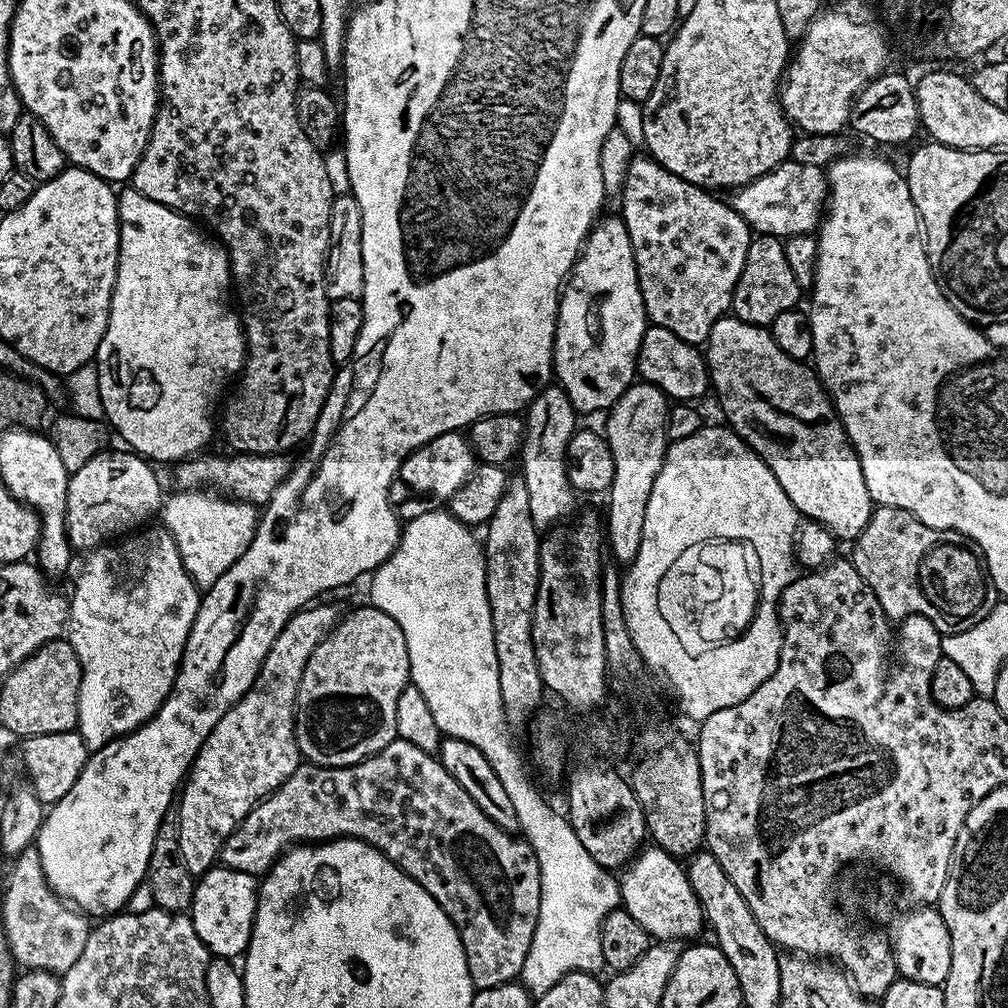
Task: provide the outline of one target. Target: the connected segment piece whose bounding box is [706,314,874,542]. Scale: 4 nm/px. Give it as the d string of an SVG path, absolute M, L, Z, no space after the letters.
M726 314L721 320L714 322L706 341L706 363L711 391L714 396L716 392L717 398L720 399L720 408L724 411L725 418L729 420L725 421L730 425L732 431L741 436L756 451L756 455L764 459L766 466L770 466L774 478L778 478L778 486L782 486L782 490L786 490L786 498L790 498L790 502L801 517L820 524L837 541L851 542L856 539L858 534L862 534L866 522L870 522L870 514L874 507L870 498L870 490L866 490L866 478L862 478L862 466L858 462L858 454L852 449L852 444L848 440L846 430L840 421L840 415L837 414L835 406L832 405L832 397L828 395L824 385L820 383L820 377L816 375L815 371L807 363L782 354L782 350L778 350L778 342L774 342L771 331L767 327L742 322L737 316L731 314Z

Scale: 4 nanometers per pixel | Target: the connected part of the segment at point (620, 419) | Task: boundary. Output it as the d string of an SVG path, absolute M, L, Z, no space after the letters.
M634 382L607 409L608 432L606 439L612 451L614 482L606 493L608 520L606 516L606 544L624 566L636 559L642 542L642 526L646 506L650 502L650 490L654 490L654 478L664 465L670 437L670 401L664 391L653 384Z

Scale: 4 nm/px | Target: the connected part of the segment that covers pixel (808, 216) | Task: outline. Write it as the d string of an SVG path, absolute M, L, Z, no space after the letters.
M791 159L783 160L778 167L771 168L766 174L758 179L751 180L743 188L735 189L734 207L736 212L748 223L753 233L765 236L803 236L811 233L821 223L822 213L826 208L826 197L828 194L828 182L823 167L802 165Z

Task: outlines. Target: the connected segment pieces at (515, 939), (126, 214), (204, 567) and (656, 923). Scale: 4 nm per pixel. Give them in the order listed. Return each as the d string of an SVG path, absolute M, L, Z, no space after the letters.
M399 738L392 740L390 746L378 750L372 756L367 756L362 762L341 768L327 768L321 764L301 762L294 770L294 774L290 774L290 778L286 778L286 782L282 782L273 792L268 793L260 803L253 806L250 814L246 814L246 818L242 818L242 822L233 830L230 838L226 838L218 860L225 868L242 870L246 874L260 878L263 877L264 873L270 871L276 865L277 860L293 846L341 838L361 840L374 846L387 860L394 862L397 868L402 869L411 880L418 882L418 886L425 888L436 899L438 906L442 906L442 910L448 915L450 922L454 922L454 926L462 938L473 989L493 988L499 984L515 981L519 977L522 966L526 962L526 954L530 950L530 942L534 938L534 930L540 913L538 858L534 854L534 850L528 845L527 840L517 838L513 833L506 832L497 826L490 818L486 818L486 814L482 814L478 802L474 802L474 798L470 798L470 794L466 794L466 790L462 790L462 786L458 786L458 782L440 765L439 759L433 753L418 750L418 746L405 740Z
M128 186L123 193L119 193L116 205L120 219L120 253L118 254L118 270L112 291L112 301L108 311L108 325L104 331L102 342L98 346L94 363L98 370L98 386L102 394L102 406L107 423L114 429L115 435L125 440L131 451L147 458L149 461L172 460L179 462L187 460L199 453L208 444L212 436L212 419L217 419L218 405L225 395L224 387L239 377L246 355L246 341L244 326L239 311L232 312L228 305L228 292L230 296L230 265L228 263L228 250L219 239L211 240L204 232L195 228L193 221L183 212L175 212L173 208L162 206L150 198L143 196L137 188Z
M208 490L173 491L173 496L163 501L163 527L174 538L178 554L182 554L182 566L197 588L206 590L246 554L256 533L258 523L257 505L244 500L225 498Z
M648 846L623 869L622 875L618 880L622 906L628 911L630 918L635 918L647 930L649 937L660 942L688 942L699 937L696 935L700 931L705 931L704 911L690 886L685 865L677 857L655 846Z

